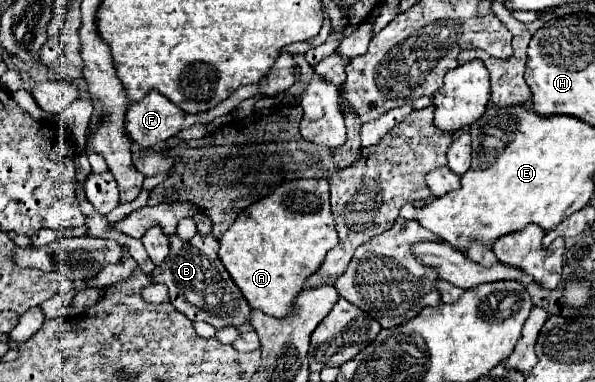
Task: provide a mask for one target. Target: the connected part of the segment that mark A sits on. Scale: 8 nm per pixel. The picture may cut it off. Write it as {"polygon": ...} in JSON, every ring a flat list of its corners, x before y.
{"polygon":[[325,178,293,180,253,202,237,216,219,240,219,258,247,302,269,316,287,314,305,280,321,266,325,254,339,242]]}

